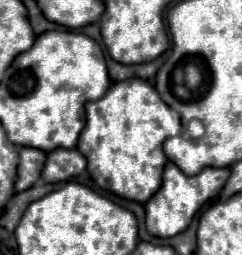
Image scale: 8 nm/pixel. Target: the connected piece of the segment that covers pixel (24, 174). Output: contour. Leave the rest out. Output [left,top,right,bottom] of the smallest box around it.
[16,147,46,191]

